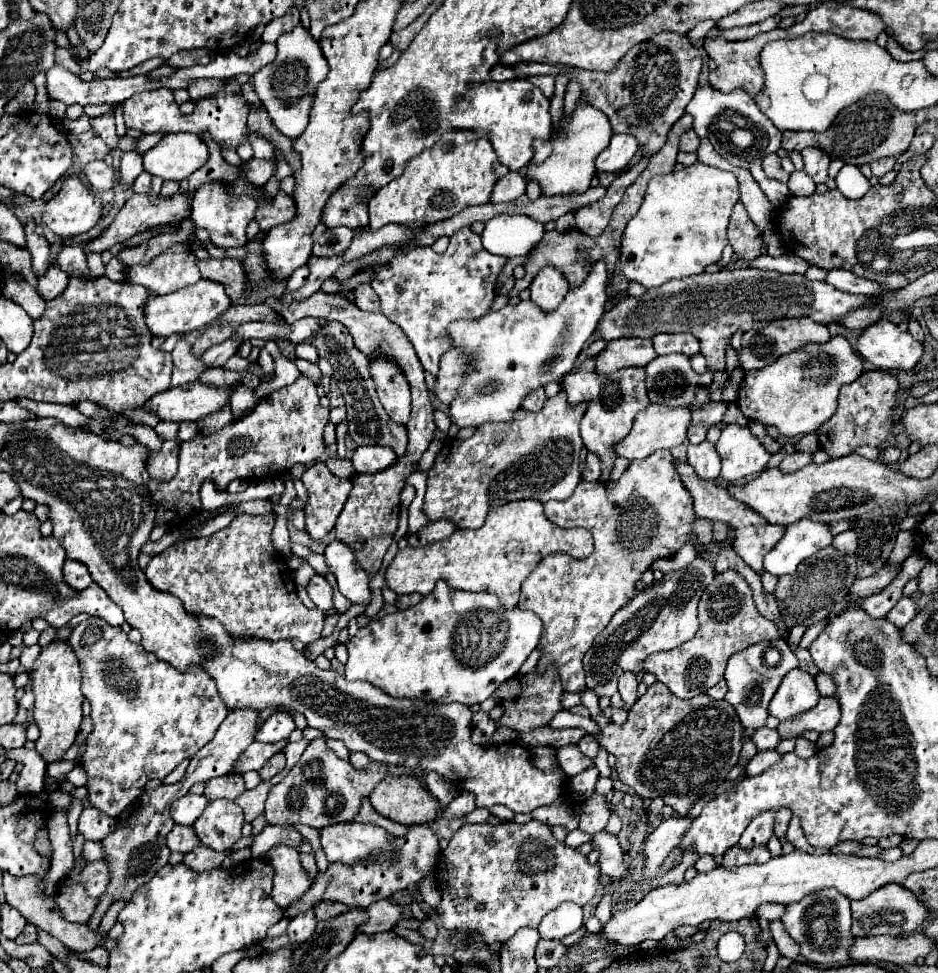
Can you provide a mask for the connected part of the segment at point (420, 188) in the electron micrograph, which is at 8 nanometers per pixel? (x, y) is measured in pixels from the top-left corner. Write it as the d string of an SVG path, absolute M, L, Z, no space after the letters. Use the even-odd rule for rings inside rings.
M448 130L438 144L408 160L404 172L372 196L368 202L368 226L376 230L392 222L430 224L452 218L464 208L486 204L496 180L504 174L508 174L508 168L500 164L486 136L476 138L468 130Z

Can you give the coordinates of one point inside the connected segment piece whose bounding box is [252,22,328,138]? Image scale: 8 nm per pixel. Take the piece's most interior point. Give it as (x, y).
(286, 86)

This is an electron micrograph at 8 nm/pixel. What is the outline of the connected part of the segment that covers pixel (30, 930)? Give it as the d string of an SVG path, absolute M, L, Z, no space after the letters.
M26 924L24 932L20 932L20 936L16 938L16 944L32 944L32 942L38 942L38 932L36 926Z

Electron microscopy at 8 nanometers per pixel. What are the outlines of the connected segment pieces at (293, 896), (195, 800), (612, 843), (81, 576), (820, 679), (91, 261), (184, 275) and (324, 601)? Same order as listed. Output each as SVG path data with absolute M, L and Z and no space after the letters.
M284 844L270 848L266 860L274 868L274 886L272 900L286 908L292 900L298 900L312 884L310 874L299 862L299 852L296 848Z
M186 794L180 800L176 800L170 808L172 818L176 824L186 824L190 826L202 812L204 808L210 804L210 798L206 798L204 794Z
M602 830L602 832L594 834L590 844L594 846L596 852L600 852L598 868L602 874L614 876L614 878L628 878L628 870L624 866L624 852L620 850L616 834Z
M68 560L64 564L64 578L72 588L78 588L78 590L84 590L92 584L92 576L88 568L78 560Z
M820 670L820 672L814 676L814 680L816 680L816 686L818 686L818 690L820 690L822 696L832 696L832 694L836 692L836 686L834 686L834 680L832 680L830 674L826 674L826 672Z
M90 252L88 254L88 266L92 270L92 274L98 278L98 276L104 276L104 264L100 260L100 254L98 252Z
M174 244L150 264L126 268L126 284L140 284L154 294L170 294L200 280L198 258L188 244Z
M318 574L312 576L306 590L308 590L308 594L318 610L326 612L332 608L332 586L326 582L324 576L318 576Z

